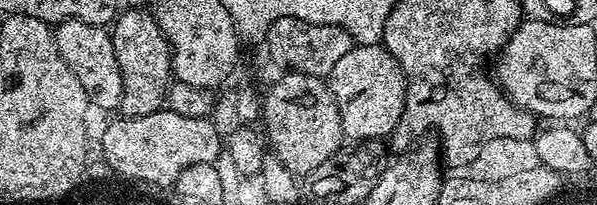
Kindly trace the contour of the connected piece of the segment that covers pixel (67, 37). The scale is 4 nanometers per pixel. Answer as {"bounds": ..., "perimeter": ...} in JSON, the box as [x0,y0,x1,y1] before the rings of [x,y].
{"bounds":[52,19,123,112],"perimeter":[[[68,19],[52,28],[53,40],[59,49],[59,57],[75,73],[79,85],[83,85],[83,93],[90,104],[101,111],[116,112],[121,106],[123,97],[123,77],[119,69],[119,61],[115,61],[115,45],[112,34],[105,27],[87,25],[87,21]]]}

